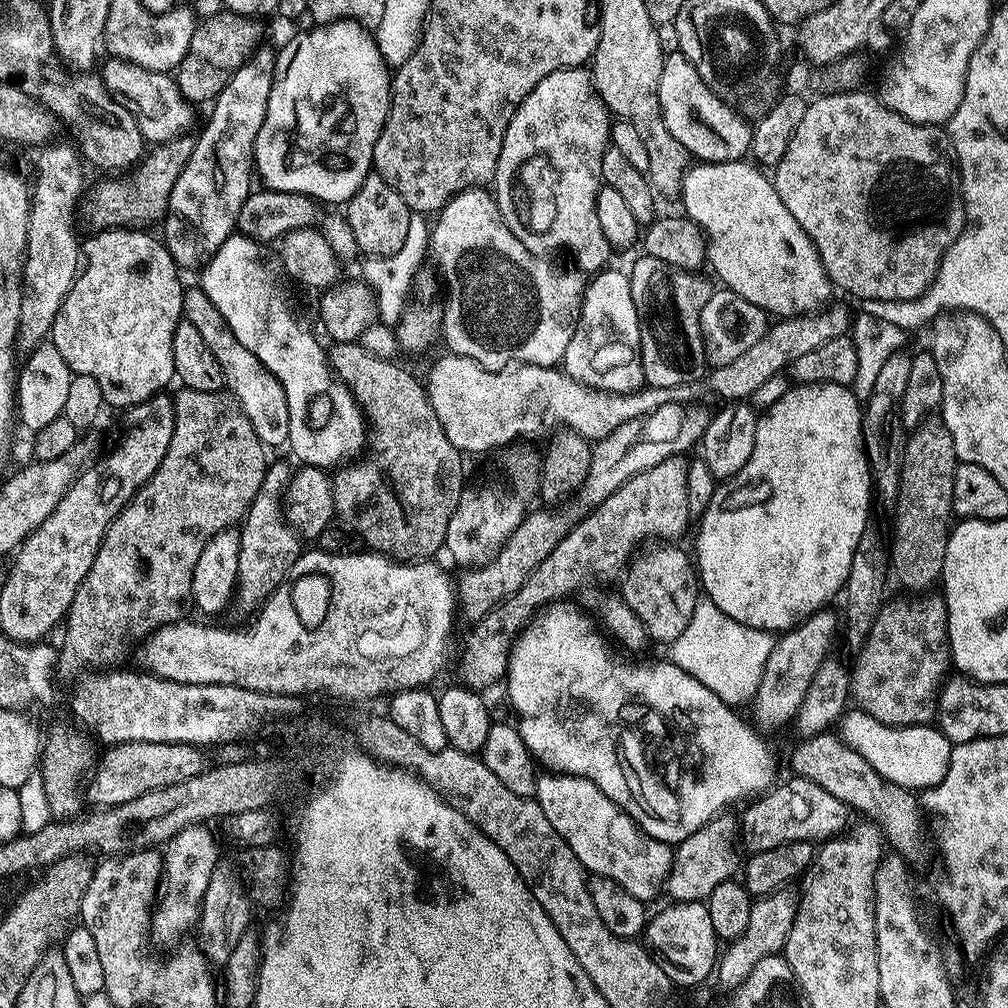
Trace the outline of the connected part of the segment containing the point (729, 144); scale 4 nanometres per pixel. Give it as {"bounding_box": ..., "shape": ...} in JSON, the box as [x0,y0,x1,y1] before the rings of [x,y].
{"bounding_box":[658,52,752,164],"shape":[[[670,52],[664,57],[662,78],[658,82],[658,98],[666,130],[686,146],[689,157],[710,164],[727,160],[743,160],[752,147],[752,128],[731,107],[729,101],[708,91],[706,82],[694,70],[685,53]]]}

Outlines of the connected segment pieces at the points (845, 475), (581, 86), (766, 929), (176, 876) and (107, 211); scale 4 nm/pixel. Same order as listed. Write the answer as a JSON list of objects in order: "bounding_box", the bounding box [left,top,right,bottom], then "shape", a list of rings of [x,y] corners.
[{"bounding_box":[694,384,874,634],"shape":[[[796,384],[789,387],[786,394],[782,394],[782,398],[778,398],[778,402],[774,402],[774,406],[763,409],[762,415],[756,421],[756,433],[754,434],[754,454],[750,454],[750,462],[746,462],[746,466],[742,466],[742,470],[738,470],[738,474],[733,476],[731,480],[721,483],[716,489],[716,493],[712,496],[710,506],[699,517],[700,530],[696,534],[696,552],[694,551],[694,563],[698,569],[698,579],[703,595],[714,602],[714,606],[718,606],[718,610],[722,610],[722,614],[730,614],[730,618],[734,618],[734,622],[742,622],[751,628],[761,628],[764,632],[773,634],[783,634],[801,624],[807,616],[813,616],[816,612],[821,611],[832,599],[838,597],[844,591],[844,585],[848,582],[850,574],[850,562],[854,562],[854,550],[858,550],[858,538],[862,538],[862,530],[866,530],[866,526],[870,523],[868,516],[868,507],[872,504],[872,494],[874,496],[874,481],[872,478],[872,467],[868,465],[868,455],[864,452],[864,414],[862,411],[861,397],[857,396],[855,391],[846,384]]]},{"bounding_box":[494,67,610,274],"shape":[[[587,67],[554,70],[554,74],[546,74],[546,78],[530,90],[528,97],[518,106],[514,118],[510,118],[510,126],[506,126],[494,181],[500,216],[526,247],[533,250],[565,248],[572,252],[577,262],[575,265],[585,274],[595,274],[609,263],[610,249],[598,222],[596,192],[580,192],[580,168],[600,169],[602,154],[609,146],[610,109],[596,93],[592,73]]]},{"bounding_box":[718,890,798,986],"shape":[[[777,890],[768,896],[761,896],[751,908],[746,930],[725,948],[726,952],[721,953],[718,960],[718,976],[727,986],[741,984],[747,976],[758,966],[760,960],[767,956],[774,956],[783,953],[784,943],[790,934],[790,926],[796,917],[796,906],[798,903],[797,893],[792,890]]]},{"bounding_box":[150,824,220,944],"shape":[[[192,824],[169,840],[162,852],[164,875],[158,890],[158,905],[155,907],[150,929],[153,941],[160,944],[172,944],[183,932],[197,927],[200,919],[200,906],[204,902],[206,886],[216,873],[220,860],[220,848],[216,845],[216,836],[211,827],[204,824]]]},{"bounding_box":[86,135,196,230],"shape":[[[191,135],[177,136],[174,140],[153,147],[156,149],[153,152],[151,149],[127,174],[117,175],[120,176],[117,180],[102,181],[93,192],[91,189],[87,193],[86,204],[88,200],[88,220],[93,224],[93,229],[131,228],[133,230],[140,230],[145,226],[152,226],[148,224],[159,225],[164,217],[168,215],[170,190],[174,190],[174,182],[178,182],[178,174],[182,174],[186,162],[190,162],[190,154],[194,150],[195,145],[196,141]]]}]

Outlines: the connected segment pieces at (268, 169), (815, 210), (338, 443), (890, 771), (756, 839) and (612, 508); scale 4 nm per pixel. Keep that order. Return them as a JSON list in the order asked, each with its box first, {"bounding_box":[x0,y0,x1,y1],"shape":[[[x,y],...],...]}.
[{"bounding_box":[254,20,392,205],"shape":[[[335,20],[332,24],[321,24],[312,27],[310,32],[300,32],[292,40],[292,52],[288,48],[279,49],[279,57],[276,61],[276,75],[272,78],[270,90],[270,102],[266,106],[266,118],[262,122],[262,130],[258,130],[256,139],[256,155],[254,168],[264,179],[263,187],[274,192],[297,192],[303,196],[310,196],[317,202],[325,200],[328,204],[347,205],[348,199],[362,186],[362,182],[373,171],[372,159],[374,158],[374,146],[378,142],[378,134],[382,134],[382,126],[388,117],[388,111],[392,109],[392,78],[390,65],[380,55],[376,37],[369,29],[356,20]]]},{"bounding_box":[774,91,964,302],"shape":[[[864,91],[820,96],[813,104],[809,103],[805,107],[802,122],[798,122],[798,130],[794,130],[794,138],[790,138],[790,146],[786,146],[786,154],[782,154],[782,162],[778,162],[775,166],[774,183],[778,190],[778,198],[782,198],[786,210],[794,214],[798,226],[802,226],[802,230],[806,230],[806,234],[812,239],[829,281],[839,291],[841,288],[842,291],[857,296],[857,301],[860,302],[917,300],[932,285],[932,279],[936,277],[936,271],[940,268],[944,251],[959,238],[964,228],[964,197],[960,195],[960,169],[952,150],[952,141],[948,139],[947,131],[943,127],[910,122],[906,117],[899,116],[886,107],[875,95],[871,96]]]},{"bounding_box":[199,234,366,470],"shape":[[[233,234],[222,242],[222,246],[210,258],[210,262],[204,265],[199,273],[199,287],[214,306],[218,306],[218,314],[226,318],[226,326],[234,330],[234,338],[282,382],[282,390],[286,390],[286,404],[290,410],[290,434],[288,435],[287,447],[292,448],[294,455],[300,459],[301,465],[310,468],[322,468],[325,470],[335,469],[345,462],[351,461],[360,453],[360,447],[366,440],[366,421],[364,413],[360,411],[360,405],[356,403],[352,392],[347,384],[336,378],[331,364],[328,362],[328,353],[325,345],[320,345],[302,325],[296,321],[288,300],[284,297],[282,289],[276,285],[272,272],[260,261],[261,245],[251,240],[249,236]]]},{"bounding_box":[838,708,954,792],"shape":[[[857,708],[845,711],[838,724],[838,735],[844,744],[865,758],[880,777],[915,792],[933,788],[942,782],[954,747],[935,725],[898,728],[879,722],[873,715]]]},{"bounding_box":[742,775,849,853],"shape":[[[793,775],[791,779],[789,784],[769,787],[759,797],[761,800],[745,812],[744,820],[742,816],[742,844],[748,847],[749,853],[774,850],[774,846],[795,840],[823,842],[841,835],[849,827],[847,804],[822,790],[818,782],[810,782],[810,778]]]},{"bounding_box":[459,455,690,690],"shape":[[[683,455],[666,458],[653,468],[647,468],[645,472],[639,472],[632,476],[606,502],[591,509],[585,520],[580,520],[569,527],[568,533],[558,542],[554,550],[540,563],[526,578],[526,582],[518,591],[505,598],[502,603],[490,609],[481,620],[471,625],[472,633],[464,644],[464,653],[460,656],[460,680],[459,683],[465,688],[473,690],[485,690],[492,688],[496,683],[503,681],[508,674],[508,659],[512,657],[512,646],[516,637],[528,627],[533,616],[546,604],[563,601],[583,580],[588,580],[592,572],[612,580],[623,577],[634,553],[637,551],[636,544],[648,540],[651,536],[657,536],[660,542],[676,542],[680,535],[688,528],[690,519],[690,494],[688,493],[687,478],[689,461]]]}]

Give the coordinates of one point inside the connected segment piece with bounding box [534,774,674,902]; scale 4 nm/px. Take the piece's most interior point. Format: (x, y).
(607, 842)

